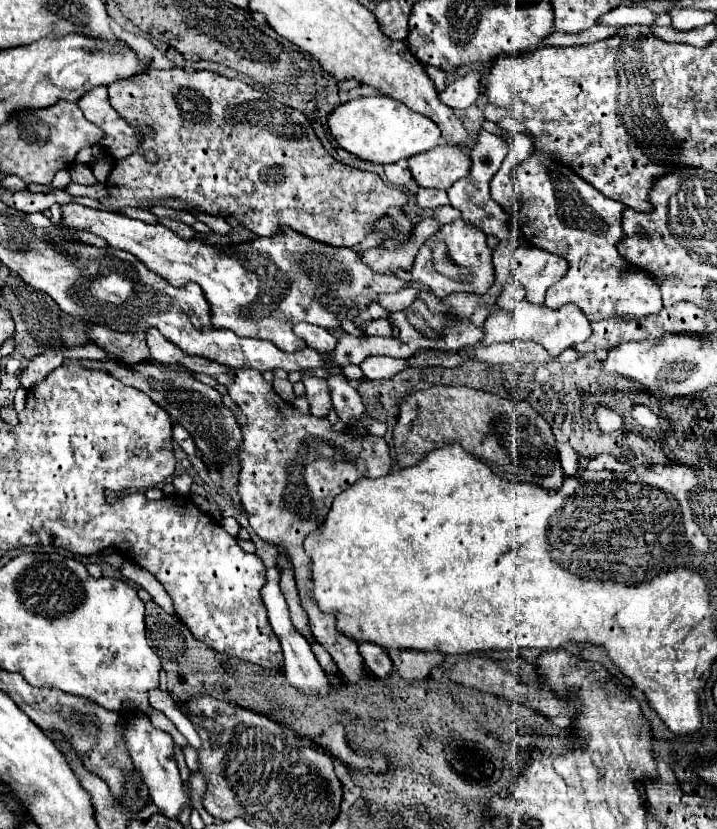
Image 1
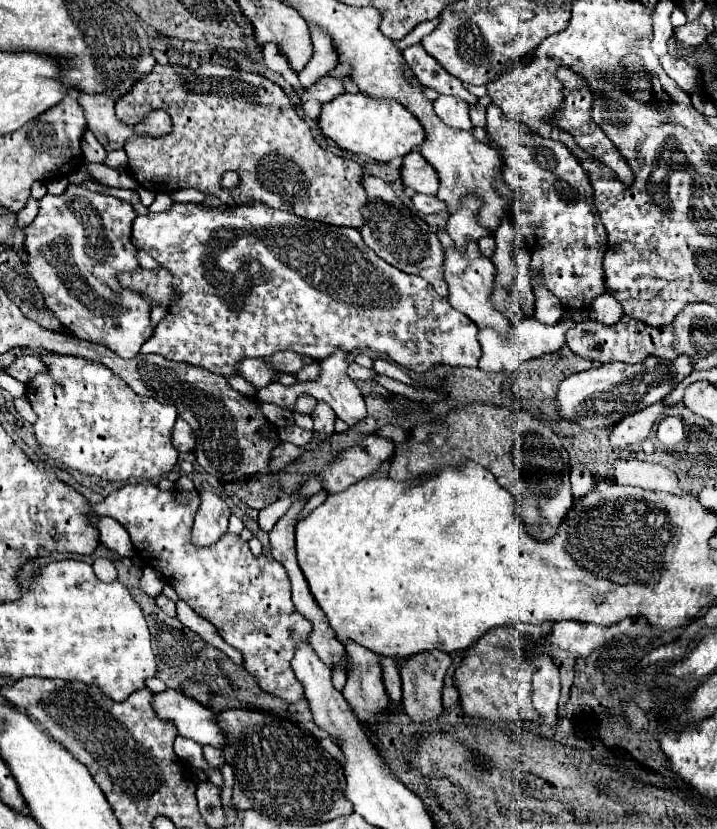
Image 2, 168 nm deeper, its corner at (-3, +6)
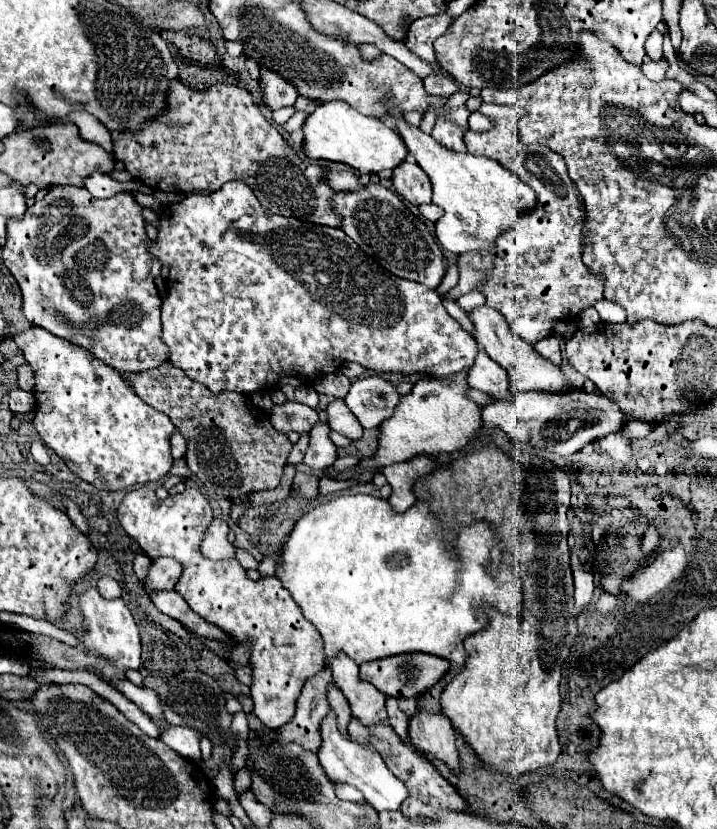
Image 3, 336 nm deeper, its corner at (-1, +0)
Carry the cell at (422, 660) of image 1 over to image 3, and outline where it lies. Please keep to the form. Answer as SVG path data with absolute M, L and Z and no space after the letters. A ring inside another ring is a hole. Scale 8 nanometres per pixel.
M417 710L409 720L409 738L421 754L443 760L451 770L459 768L459 752L455 748L453 726L447 716L431 710Z

